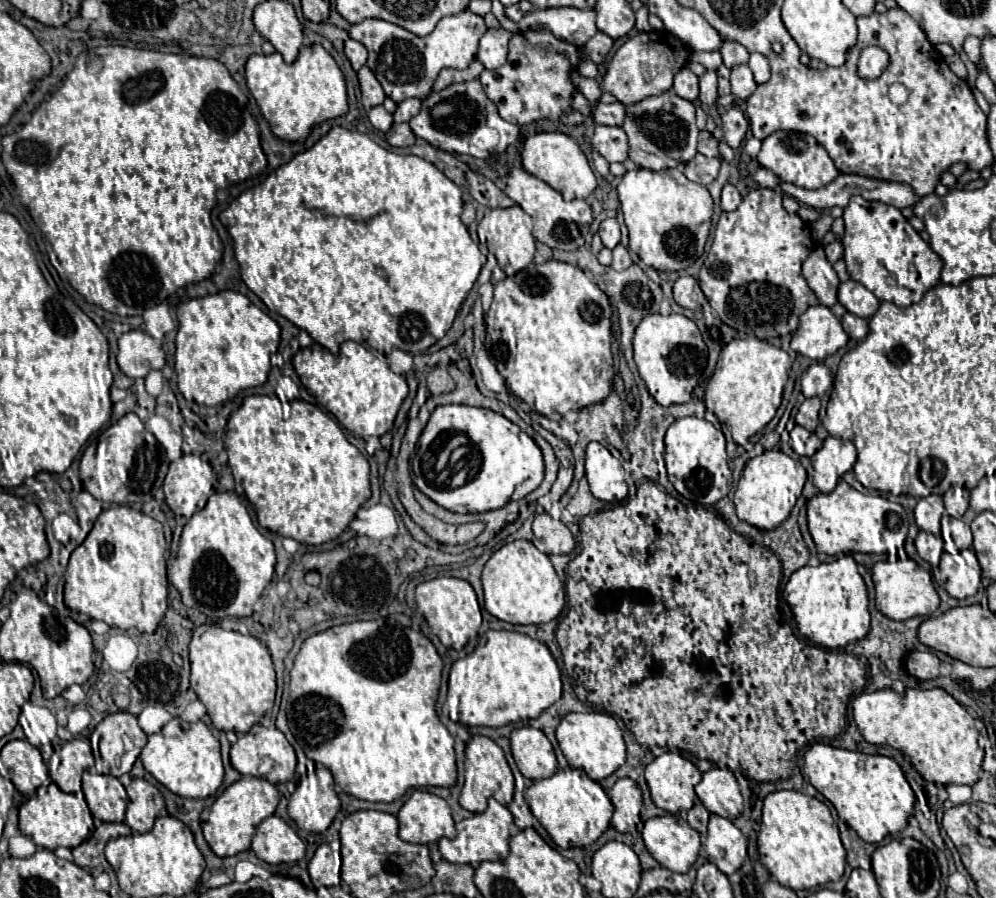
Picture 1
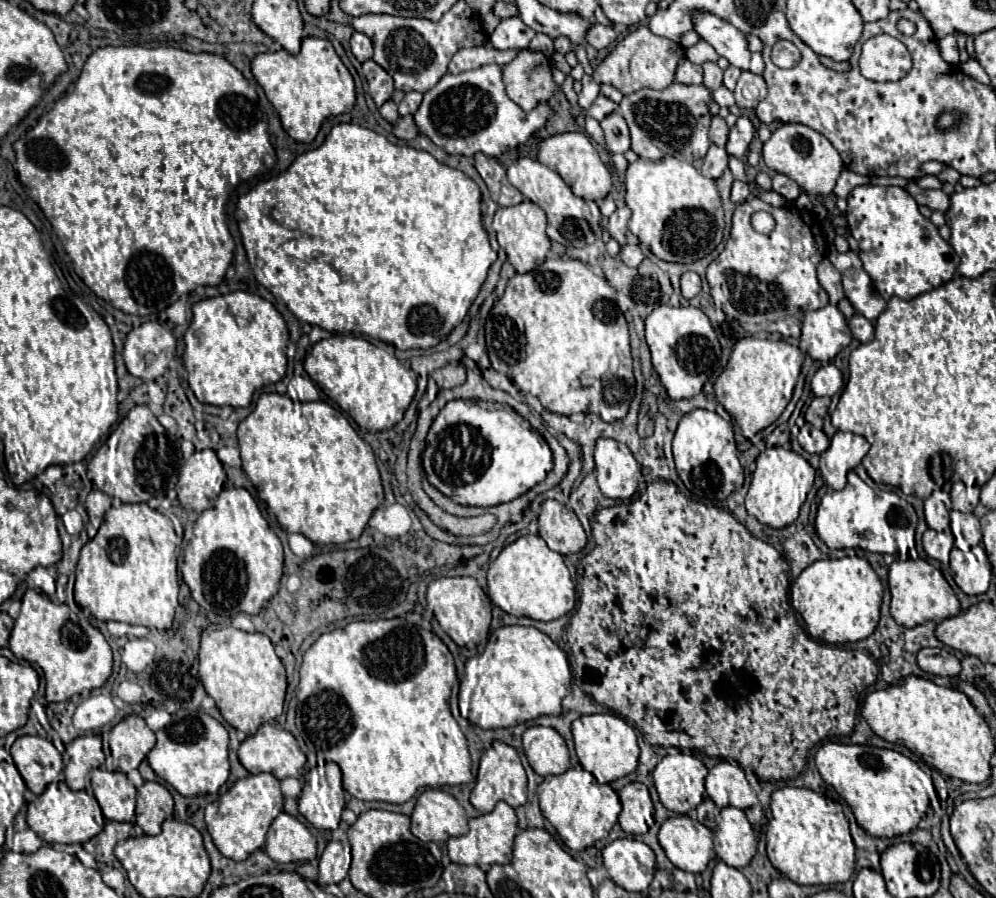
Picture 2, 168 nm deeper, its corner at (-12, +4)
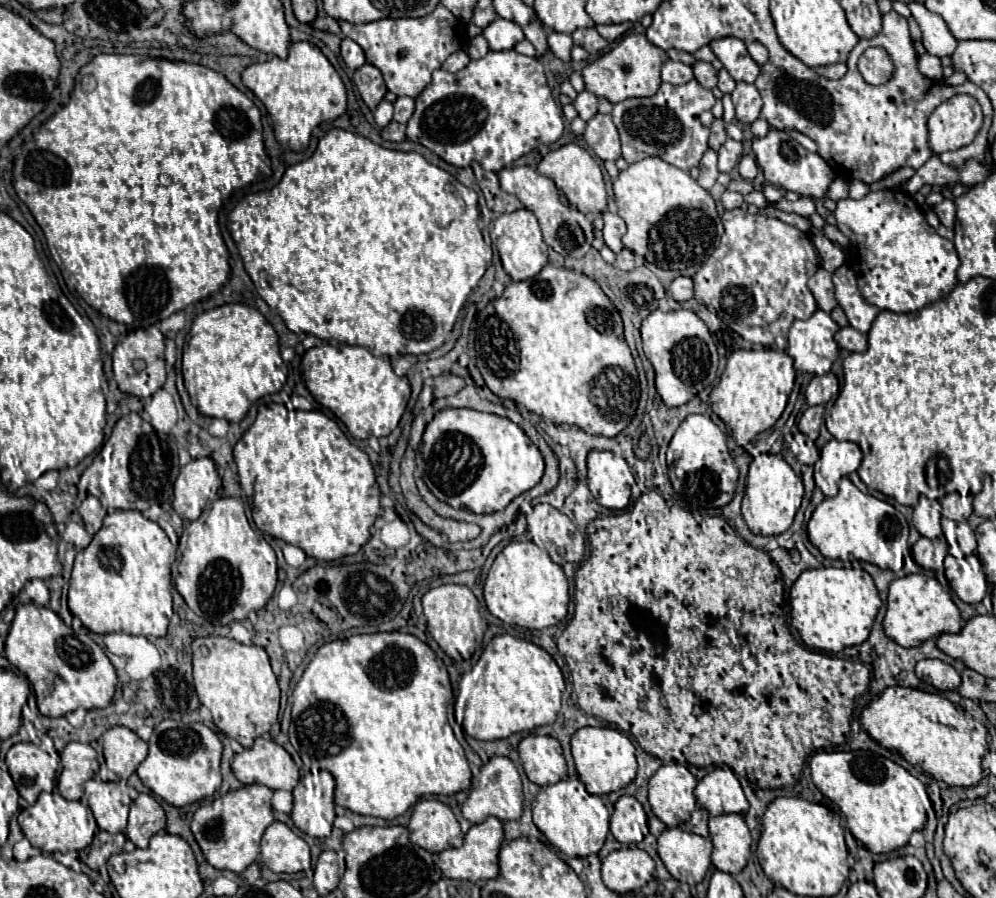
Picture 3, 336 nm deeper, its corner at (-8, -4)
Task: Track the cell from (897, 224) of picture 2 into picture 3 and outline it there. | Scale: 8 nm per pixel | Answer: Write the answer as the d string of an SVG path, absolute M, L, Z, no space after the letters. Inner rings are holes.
M878 190L868 192L860 200L844 198L836 204L834 216L838 220L840 232L852 240L850 266L858 278L862 298L868 304L890 312L914 312L914 308L922 308L922 304L930 304L930 300L938 300L938 296L948 296L958 284L956 270L960 266L960 260L954 242L936 234L910 194L902 190Z

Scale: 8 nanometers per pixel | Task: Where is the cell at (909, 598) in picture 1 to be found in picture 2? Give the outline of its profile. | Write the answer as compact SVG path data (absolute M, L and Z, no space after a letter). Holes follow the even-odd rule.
M914 530L914 542L910 544L908 552L890 554L897 557L898 560L894 560L888 568L888 586L890 586L890 594L892 594L890 612L892 612L894 620L898 620L898 624L908 626L908 628L914 624L922 624L926 620L944 620L944 618L956 616L960 612L960 602L958 602L954 590L950 588L950 584L946 582L946 578L942 576L942 572L938 568L934 568L930 562L920 560L916 548L915 532L916 530Z

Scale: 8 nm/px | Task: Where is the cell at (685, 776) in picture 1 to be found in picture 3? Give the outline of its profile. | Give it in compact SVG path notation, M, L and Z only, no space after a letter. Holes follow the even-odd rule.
M680 764L660 766L648 784L648 800L652 812L668 828L688 822L690 814L696 808L694 788L696 778L690 774L686 766Z

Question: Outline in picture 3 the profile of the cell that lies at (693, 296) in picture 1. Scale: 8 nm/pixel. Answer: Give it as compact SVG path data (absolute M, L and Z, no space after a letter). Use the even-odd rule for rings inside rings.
M678 276L672 284L670 284L670 292L672 292L672 298L676 302L684 302L684 300L690 300L694 296L694 286L692 286L692 278L686 278L686 276Z

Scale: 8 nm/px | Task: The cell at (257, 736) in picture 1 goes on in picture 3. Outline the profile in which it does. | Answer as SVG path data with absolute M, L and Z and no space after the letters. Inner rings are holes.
M256 738L252 748L236 754L232 772L242 784L264 784L270 790L292 790L300 780L292 756L270 738Z

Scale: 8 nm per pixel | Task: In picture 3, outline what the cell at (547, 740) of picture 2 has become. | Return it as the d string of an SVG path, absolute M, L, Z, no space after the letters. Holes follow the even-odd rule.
M528 734L518 746L519 758L530 782L538 786L556 784L566 776L562 746L552 736Z

